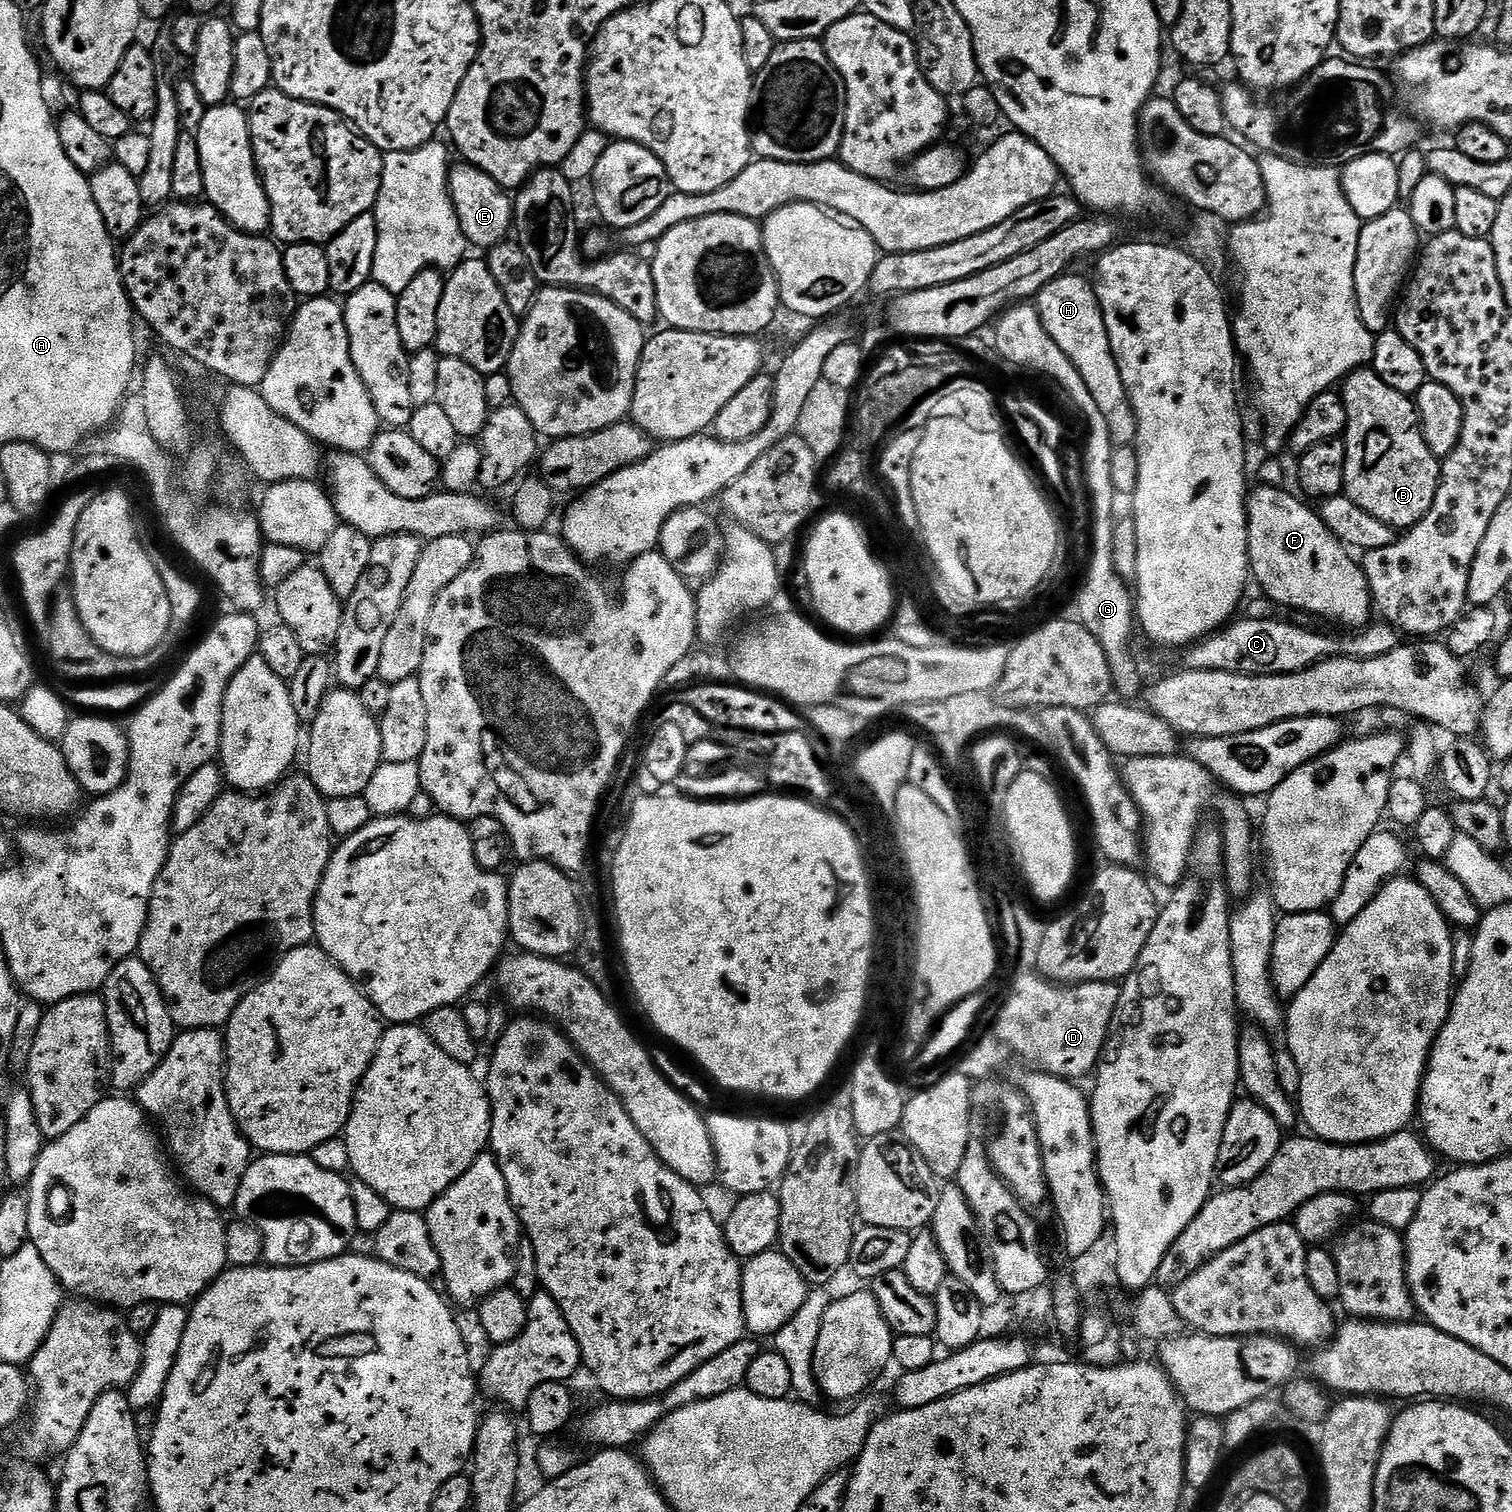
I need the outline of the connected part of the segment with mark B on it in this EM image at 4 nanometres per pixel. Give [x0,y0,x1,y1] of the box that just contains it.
[1342,366,1441,528]

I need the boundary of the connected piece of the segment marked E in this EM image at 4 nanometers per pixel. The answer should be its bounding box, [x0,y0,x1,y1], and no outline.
[450,162,514,250]

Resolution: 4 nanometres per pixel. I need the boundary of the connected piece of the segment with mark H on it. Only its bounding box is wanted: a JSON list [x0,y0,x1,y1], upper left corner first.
[1034,274,1136,445]

